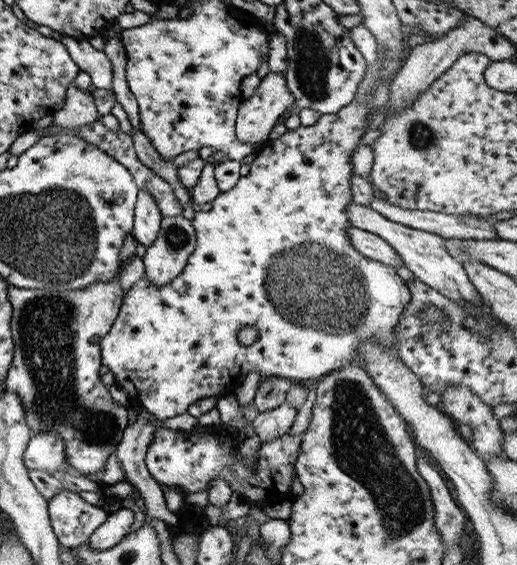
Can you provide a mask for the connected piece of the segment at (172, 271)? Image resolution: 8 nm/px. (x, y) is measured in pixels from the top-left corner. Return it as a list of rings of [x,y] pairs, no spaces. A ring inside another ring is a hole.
[[[162,216],[157,236],[141,258],[148,285],[163,286],[173,280],[194,251],[196,241],[191,221],[183,216]]]

